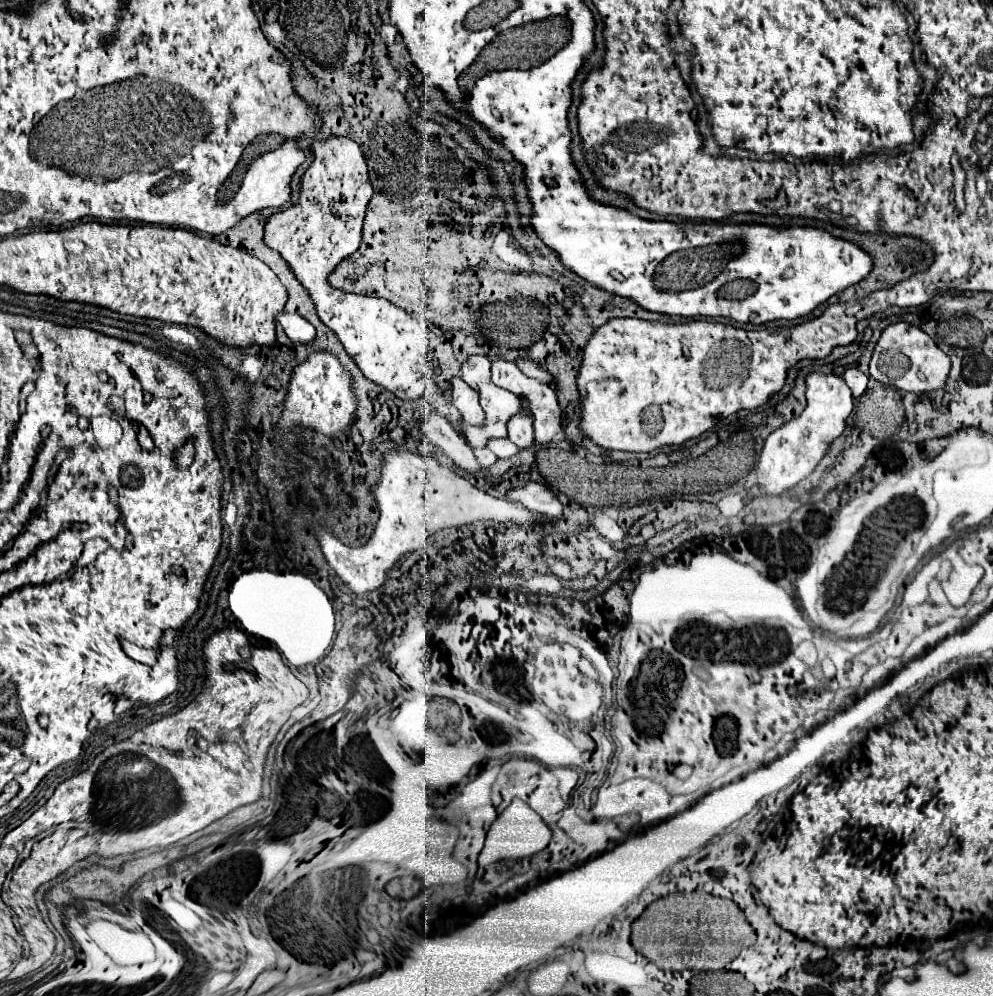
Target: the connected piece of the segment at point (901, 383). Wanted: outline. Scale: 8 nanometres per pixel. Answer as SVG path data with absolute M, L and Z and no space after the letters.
M908 323L888 325L878 339L870 361L870 375L878 383L894 385L900 391L918 393L918 395L944 389L948 373L950 373L948 355L920 327Z

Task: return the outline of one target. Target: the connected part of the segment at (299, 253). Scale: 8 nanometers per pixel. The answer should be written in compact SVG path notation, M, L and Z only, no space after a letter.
M352 137L312 139L312 155L314 155L314 161L300 179L302 187L300 187L298 203L268 217L268 221L264 225L264 243L270 249L278 251L280 257L286 261L286 265L292 269L294 277L300 281L300 285L304 285L304 289L312 297L320 321L336 333L336 337L344 345L346 353L356 361L356 365L360 367L360 371L364 373L366 379L392 391L400 399L418 399L418 397L424 397L428 391L432 403L436 405L436 411L448 417L448 403L440 397L440 391L436 389L436 383L432 379L432 365L426 357L418 355L418 351L416 351L418 349L416 337L426 337L426 333L418 325L418 321L386 299L376 299L376 297L368 297L368 295L352 295L352 293L334 289L328 283L328 275L336 269L336 265L360 247L366 205L374 193L374 189L370 185L370 177L368 177L366 159L360 151L360 145Z

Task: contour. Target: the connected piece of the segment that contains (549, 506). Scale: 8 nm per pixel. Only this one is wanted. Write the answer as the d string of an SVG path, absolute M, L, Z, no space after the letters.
M528 481L522 487L510 489L504 495L510 503L520 503L524 509L532 513L542 513L554 519L562 517L562 503L558 501L558 495L546 485L544 481Z

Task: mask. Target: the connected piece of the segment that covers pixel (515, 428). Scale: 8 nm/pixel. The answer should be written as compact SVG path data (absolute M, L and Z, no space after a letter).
M524 413L524 415L516 415L510 419L508 423L508 439L514 441L518 447L530 447L534 441L534 429L532 429L534 417L532 413Z

